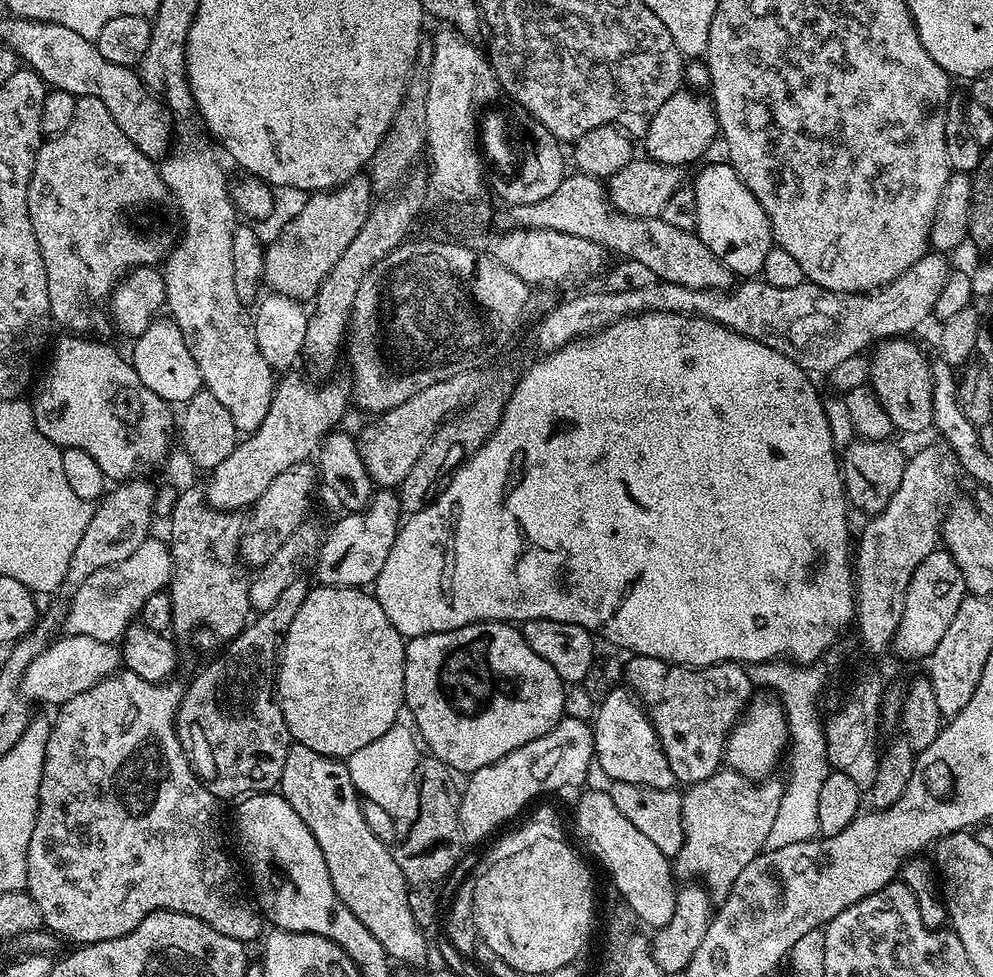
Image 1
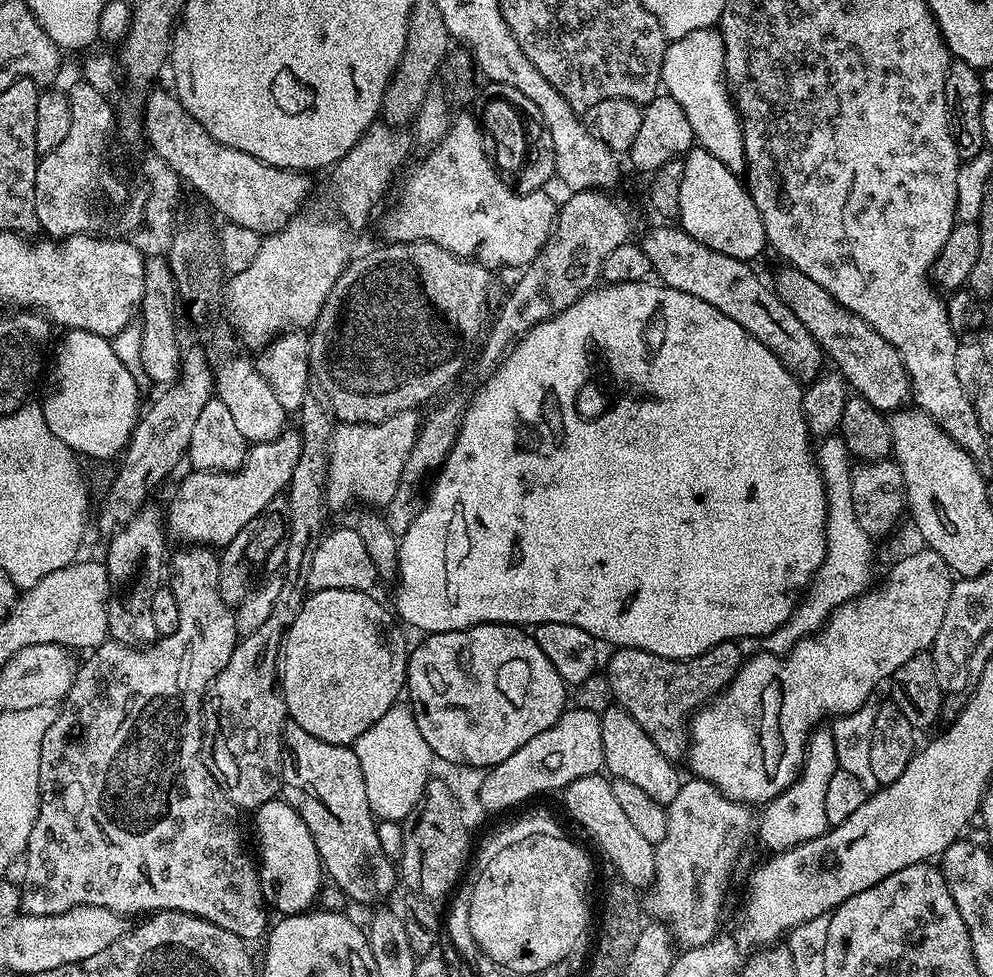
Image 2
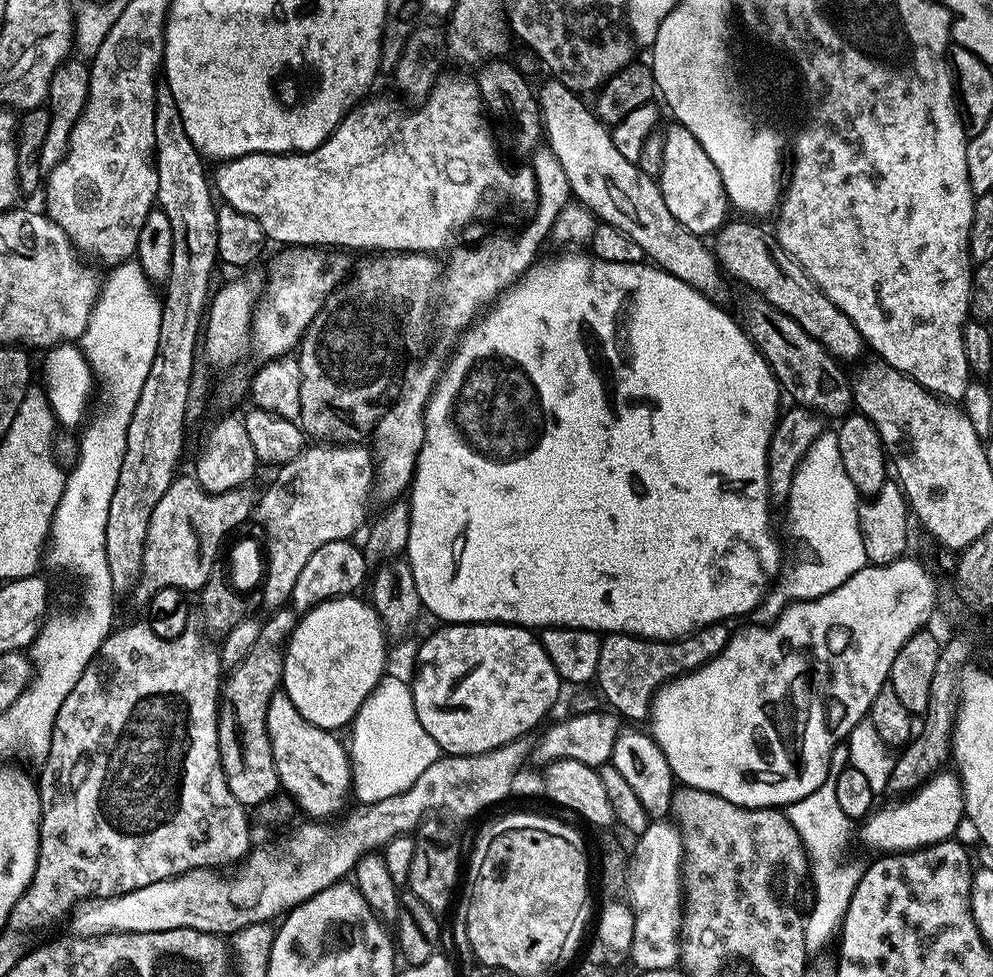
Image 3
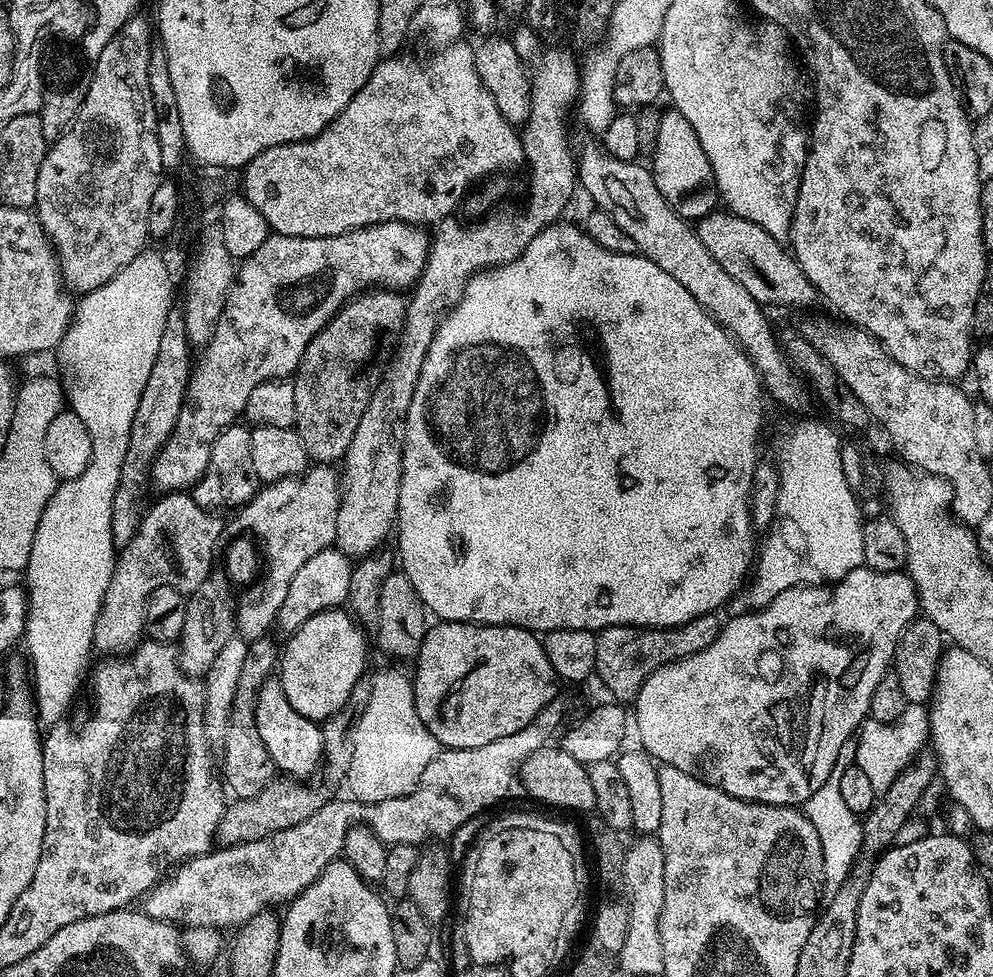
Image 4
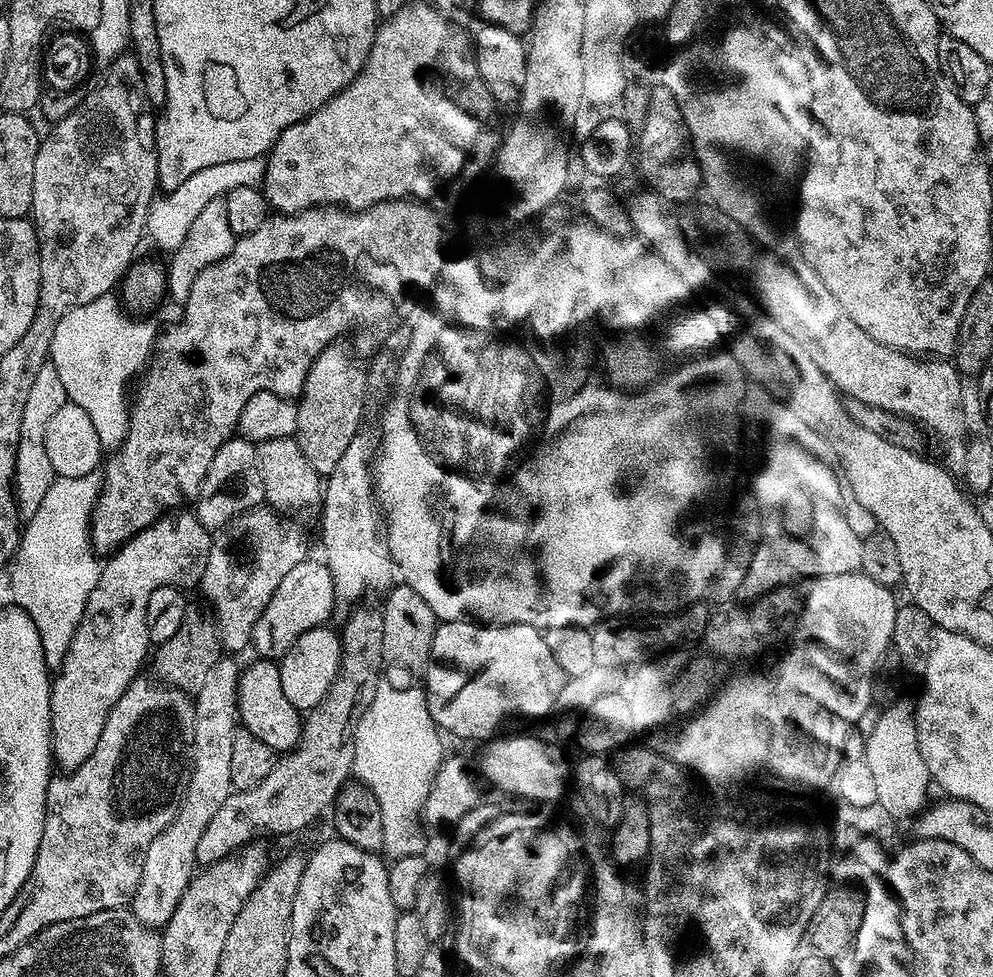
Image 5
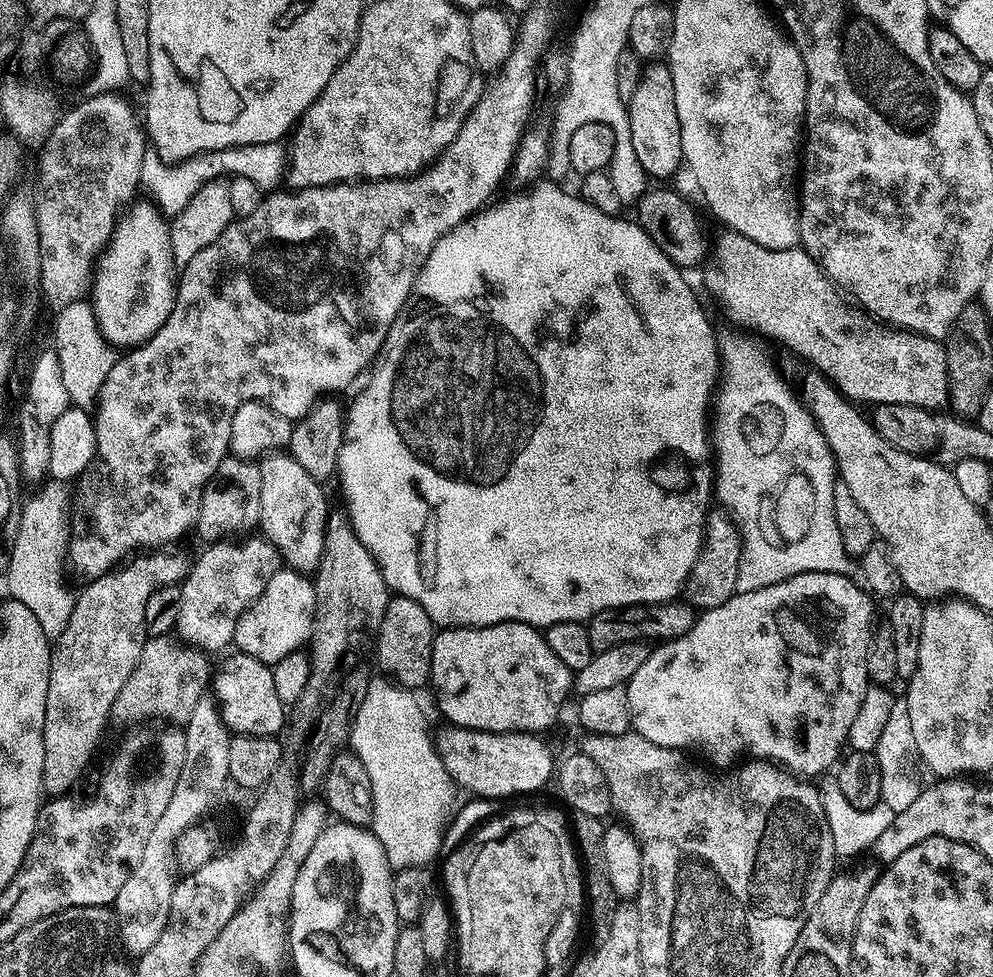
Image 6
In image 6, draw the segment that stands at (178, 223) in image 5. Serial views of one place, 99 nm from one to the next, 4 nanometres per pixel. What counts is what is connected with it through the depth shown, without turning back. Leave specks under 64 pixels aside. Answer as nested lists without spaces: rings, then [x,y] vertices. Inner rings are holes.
[[[280,142],[244,144],[241,148],[223,148],[217,152],[202,152],[198,156],[191,156],[179,162],[165,162],[156,155],[155,151],[148,150],[144,153],[140,181],[144,188],[148,187],[152,191],[154,196],[152,198],[165,217],[173,218],[188,205],[190,198],[194,198],[194,194],[198,194],[198,190],[206,181],[226,175],[250,178],[250,182],[254,182],[254,186],[258,186],[261,190],[279,189],[286,176],[285,145]]]

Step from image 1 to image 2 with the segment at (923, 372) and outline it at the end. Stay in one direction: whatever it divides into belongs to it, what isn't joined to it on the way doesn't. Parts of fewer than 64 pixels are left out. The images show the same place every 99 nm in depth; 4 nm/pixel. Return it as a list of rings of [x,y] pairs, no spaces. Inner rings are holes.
[[[784,266],[776,276],[774,291],[790,310],[794,310],[794,318],[810,330],[810,334],[818,342],[825,357],[834,363],[835,371],[844,377],[849,389],[855,395],[866,399],[878,411],[891,414],[907,405],[913,395],[912,383],[908,380],[908,371],[894,346],[878,334],[862,318],[847,312],[832,295],[814,278],[806,278],[797,268]]]

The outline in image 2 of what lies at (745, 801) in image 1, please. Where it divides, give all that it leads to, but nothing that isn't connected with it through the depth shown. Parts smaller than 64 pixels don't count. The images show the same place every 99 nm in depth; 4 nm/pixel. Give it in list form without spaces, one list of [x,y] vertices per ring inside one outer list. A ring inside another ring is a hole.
[[[691,778],[692,780],[685,779],[681,783],[678,790],[678,798],[674,798],[674,802],[670,802],[666,806],[668,814],[668,821],[666,822],[666,838],[662,838],[662,842],[655,845],[656,850],[656,877],[652,879],[650,887],[647,889],[646,895],[648,895],[648,904],[646,900],[646,908],[649,912],[652,911],[657,921],[663,922],[668,925],[675,943],[679,945],[681,949],[687,950],[690,948],[700,948],[704,944],[709,944],[711,940],[716,939],[718,935],[718,929],[716,927],[720,924],[720,907],[724,904],[724,891],[728,888],[728,879],[732,876],[732,867],[736,864],[736,855],[744,848],[744,839],[748,835],[753,835],[754,832],[754,816],[752,820],[753,809],[746,804],[740,804],[736,800],[731,800],[728,796],[723,796],[709,780],[702,780],[699,778]]]

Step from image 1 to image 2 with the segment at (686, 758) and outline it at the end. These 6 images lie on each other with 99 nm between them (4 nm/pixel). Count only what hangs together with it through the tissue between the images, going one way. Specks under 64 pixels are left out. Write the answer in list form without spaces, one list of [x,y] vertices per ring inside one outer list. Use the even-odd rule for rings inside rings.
[[[727,640],[689,660],[662,658],[637,648],[616,648],[606,669],[612,699],[650,734],[650,742],[662,750],[666,759],[683,761],[690,741],[686,725],[693,713],[719,696],[736,677],[742,663],[740,647],[737,641]]]

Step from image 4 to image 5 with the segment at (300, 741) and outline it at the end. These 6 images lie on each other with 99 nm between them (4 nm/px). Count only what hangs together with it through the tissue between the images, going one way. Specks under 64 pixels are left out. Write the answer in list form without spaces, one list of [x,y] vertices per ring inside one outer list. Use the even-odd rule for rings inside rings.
[[[260,658],[249,668],[245,667],[240,674],[240,681],[236,687],[236,710],[239,723],[254,738],[266,742],[273,753],[283,754],[291,752],[300,741],[302,727],[301,713],[292,705],[290,698],[282,691],[280,666],[275,659]]]

